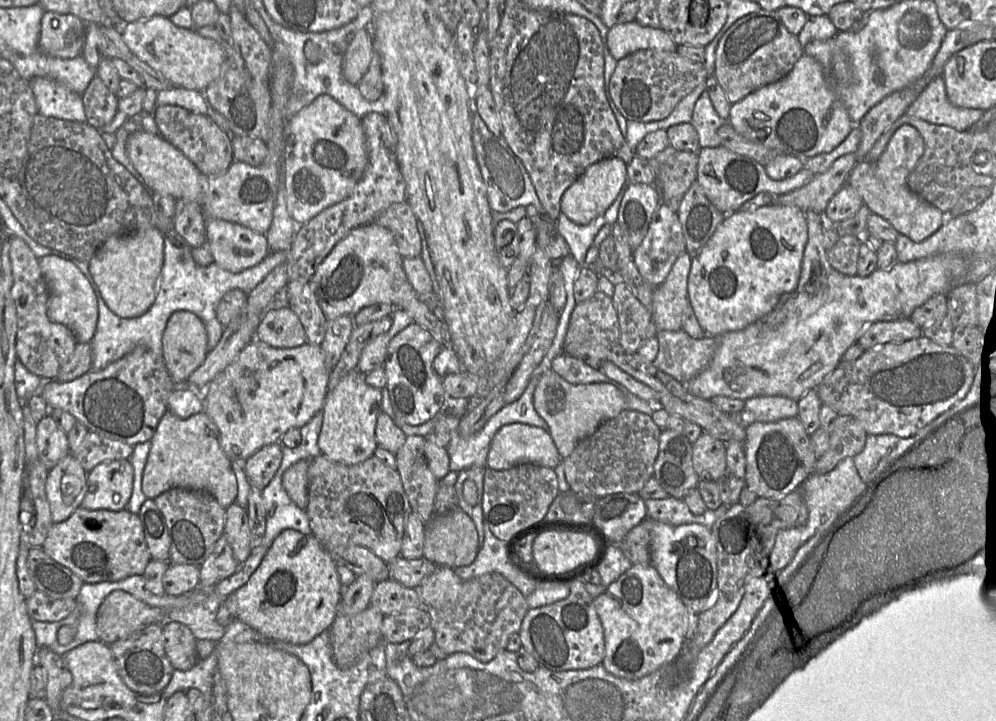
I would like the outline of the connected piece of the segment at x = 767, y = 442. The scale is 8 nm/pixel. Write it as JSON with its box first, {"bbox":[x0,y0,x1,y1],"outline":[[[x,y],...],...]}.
{"bbox":[746,417,818,500],"outline":[[[798,417],[776,422],[753,422],[746,426],[746,486],[759,497],[780,500],[803,485],[814,474],[818,459],[810,435]]]}

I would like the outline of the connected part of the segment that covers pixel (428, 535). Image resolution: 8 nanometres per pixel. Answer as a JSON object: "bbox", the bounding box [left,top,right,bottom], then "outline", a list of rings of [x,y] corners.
{"bbox":[423,508,479,569],"outline":[[[461,508],[445,514],[434,514],[425,524],[423,557],[437,566],[451,569],[469,566],[479,551],[478,533],[475,524]]]}

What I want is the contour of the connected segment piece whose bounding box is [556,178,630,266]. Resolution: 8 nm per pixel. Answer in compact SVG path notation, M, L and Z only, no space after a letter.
M627 178L610 207L588 224L578 225L572 222L564 213L559 214L556 221L557 230L566 241L570 254L579 265L584 265L586 253L589 247L593 245L594 238L600 228L605 224L613 225L616 223L621 199L629 182Z

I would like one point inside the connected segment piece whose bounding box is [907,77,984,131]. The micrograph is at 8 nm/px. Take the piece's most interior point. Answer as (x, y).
(933, 106)

